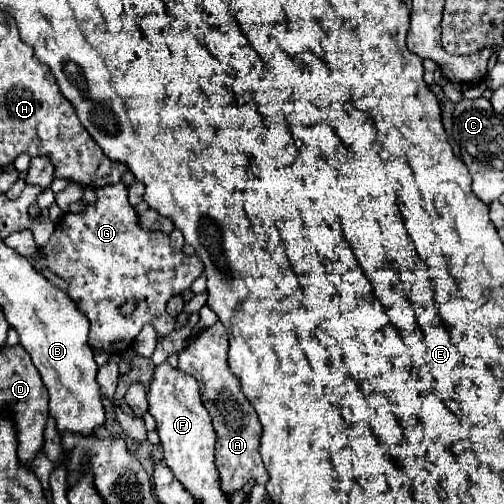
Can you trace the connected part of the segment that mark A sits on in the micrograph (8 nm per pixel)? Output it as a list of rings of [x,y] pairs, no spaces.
[[[215,322],[211,328],[205,328],[179,354],[179,370],[195,376],[195,380],[201,386],[201,400],[213,418],[213,428],[217,430],[215,462],[221,474],[221,488],[227,496],[231,496],[237,488],[243,488],[249,480],[265,484],[269,476],[259,456],[261,424],[257,420],[255,408],[243,396],[239,380],[235,380],[235,376],[227,366],[227,350],[229,350],[229,334],[221,322]]]

